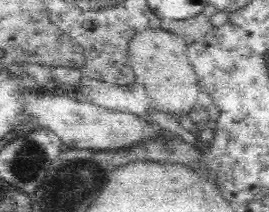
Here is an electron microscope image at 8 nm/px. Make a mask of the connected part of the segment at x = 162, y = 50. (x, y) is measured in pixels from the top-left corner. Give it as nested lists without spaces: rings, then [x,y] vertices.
[[[148,28],[138,32],[127,46],[130,68],[133,69],[136,82],[144,85],[156,108],[172,116],[189,113],[194,105],[198,105],[197,96],[202,90],[195,69],[188,62],[186,45],[185,39],[166,28]]]

